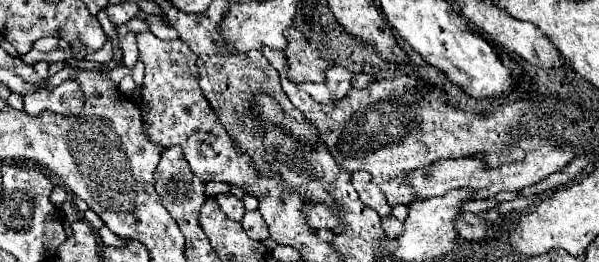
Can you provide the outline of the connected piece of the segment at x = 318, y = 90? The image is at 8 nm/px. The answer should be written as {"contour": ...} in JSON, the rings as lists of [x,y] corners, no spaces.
{"contour":[[[302,83],[302,85],[298,85],[298,89],[304,89],[306,93],[310,93],[312,99],[318,103],[324,103],[324,105],[330,103],[330,93],[324,83]]]}

